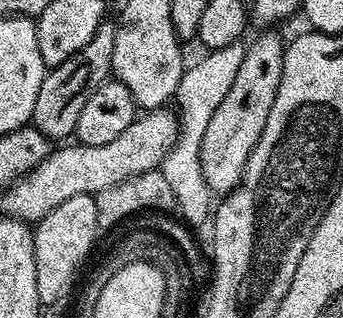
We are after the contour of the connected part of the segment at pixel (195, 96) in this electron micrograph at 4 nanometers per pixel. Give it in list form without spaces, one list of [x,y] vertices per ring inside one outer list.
[[[246,44],[227,45],[227,49],[215,49],[202,54],[197,64],[186,70],[175,96],[175,103],[181,106],[179,111],[179,134],[177,143],[167,153],[167,157],[160,165],[162,171],[175,192],[180,218],[186,227],[197,236],[202,244],[209,245],[213,241],[213,213],[214,204],[209,204],[211,192],[207,181],[203,177],[201,168],[201,142],[203,133],[207,133],[207,123],[215,113],[219,101],[227,97],[227,89],[231,89],[231,81],[235,81],[235,73],[245,56]]]

